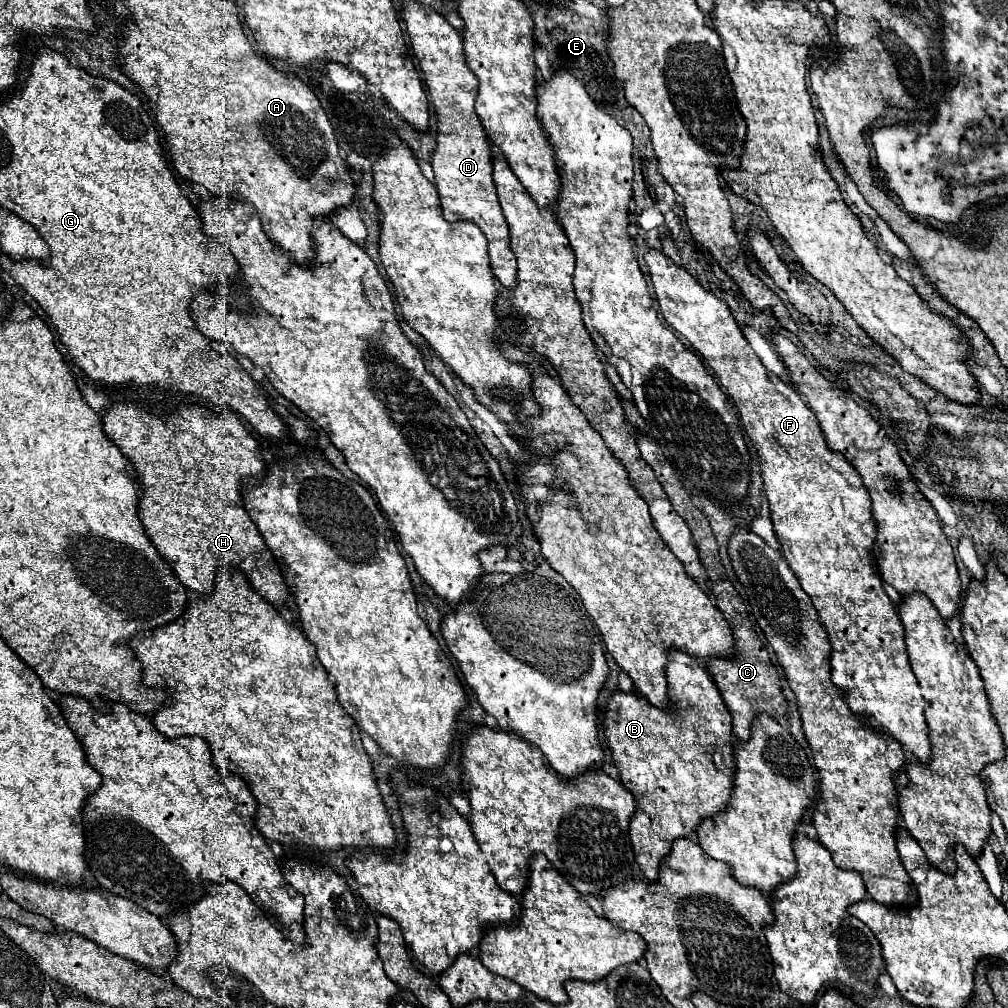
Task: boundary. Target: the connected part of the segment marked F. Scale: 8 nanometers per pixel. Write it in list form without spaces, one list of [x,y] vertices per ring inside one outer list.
[[[648,250],[648,252],[644,254],[644,260],[646,260],[648,268],[650,268],[650,278],[652,278],[652,284],[654,284],[656,298],[658,298],[658,304],[660,304],[660,310],[662,310],[664,320],[666,320],[678,334],[682,334],[682,336],[690,342],[690,346],[692,346],[696,352],[700,352],[702,358],[708,362],[708,366],[714,370],[714,374],[716,374],[720,386],[726,388],[726,392],[730,394],[732,402],[736,404],[736,410],[738,410],[738,414],[740,414],[740,424],[742,424],[744,432],[746,432],[748,438],[754,442],[754,448],[756,448],[756,452],[758,452],[760,466],[762,466],[764,492],[766,492],[766,498],[768,498],[772,524],[774,524],[774,530],[776,530],[776,538],[778,538],[778,542],[780,542],[780,546],[782,546],[780,550],[782,550],[784,558],[788,560],[790,568],[794,570],[794,574],[798,576],[798,580],[800,580],[804,592],[806,592],[806,594],[810,596],[810,600],[814,602],[814,608],[816,608],[816,612],[818,612],[818,620],[820,620],[820,624],[822,624],[822,626],[826,628],[826,632],[828,632],[828,640],[830,640],[830,646],[832,646],[832,650],[830,650],[830,674],[832,674],[832,682],[834,682],[840,690],[844,690],[844,700],[848,702],[850,710],[856,712],[870,728],[894,736],[894,738],[896,738],[900,744],[904,744],[920,762],[928,762],[928,758],[930,758],[930,740],[928,740],[928,728],[926,728],[926,720],[924,720],[924,700],[922,700],[922,694],[920,694],[916,676],[914,676],[914,672],[912,672],[912,668],[910,668],[910,662],[908,662],[908,652],[906,652],[906,644],[904,644],[904,628],[902,628],[902,622],[900,622],[900,618],[898,618],[896,606],[894,606],[894,604],[890,602],[890,598],[886,596],[886,592],[884,592],[884,588],[882,588],[882,582],[880,582],[880,576],[878,576],[878,572],[874,570],[872,560],[870,560],[870,546],[872,546],[874,536],[876,536],[876,524],[872,522],[870,496],[868,496],[868,492],[866,492],[866,488],[864,488],[864,484],[862,484],[862,480],[860,480],[860,474],[856,474],[856,468],[854,468],[852,464],[844,462],[842,454],[828,450],[826,440],[824,440],[824,434],[822,434],[822,430],[820,430],[820,426],[818,426],[818,420],[816,420],[814,412],[806,406],[806,402],[802,402],[800,394],[798,394],[794,388],[786,386],[774,372],[770,372],[770,370],[764,368],[764,364],[760,362],[760,358],[754,354],[754,350],[752,350],[752,348],[748,346],[748,342],[744,340],[744,336],[742,336],[742,332],[740,332],[740,328],[738,328],[738,324],[736,324],[736,320],[734,320],[734,316],[732,316],[732,312],[730,312],[730,308],[728,308],[726,302],[718,300],[718,298],[712,296],[706,288],[698,286],[698,280],[696,280],[692,274],[688,274],[686,270],[682,270],[678,264],[674,264],[670,258],[666,258],[660,250]]]

